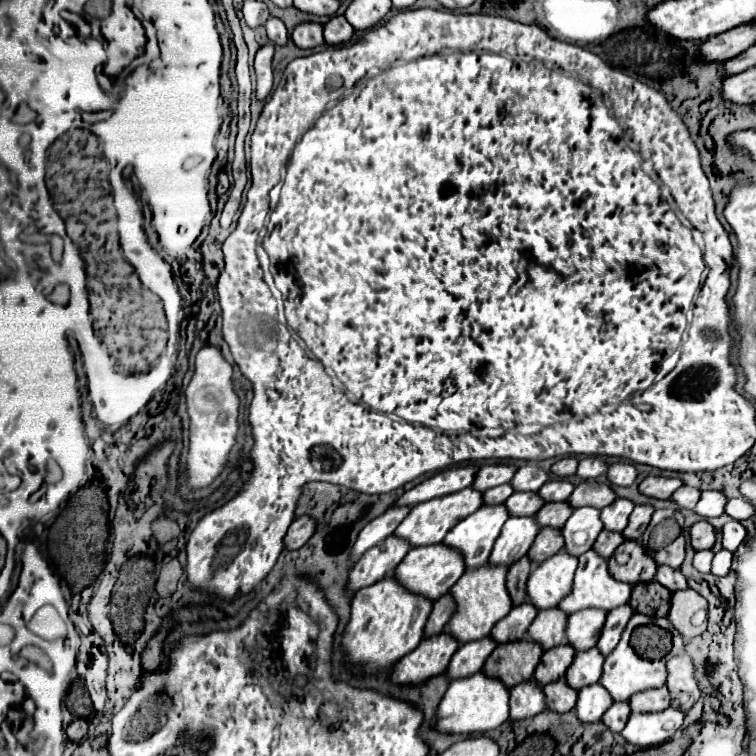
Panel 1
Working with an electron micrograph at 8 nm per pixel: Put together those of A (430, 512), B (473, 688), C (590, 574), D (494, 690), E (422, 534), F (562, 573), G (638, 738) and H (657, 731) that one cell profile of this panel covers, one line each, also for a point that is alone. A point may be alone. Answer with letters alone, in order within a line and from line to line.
A E
B D
C
F
G H

